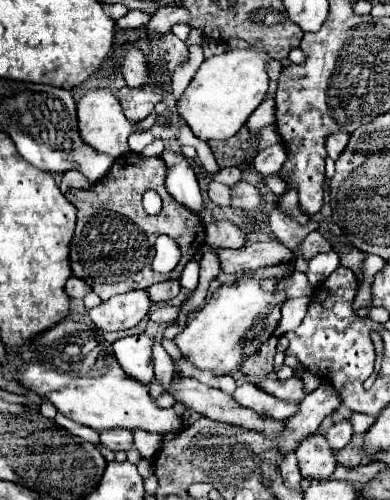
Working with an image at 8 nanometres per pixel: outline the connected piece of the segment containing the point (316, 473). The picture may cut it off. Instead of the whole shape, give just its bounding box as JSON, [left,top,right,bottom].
[295,435,337,481]

